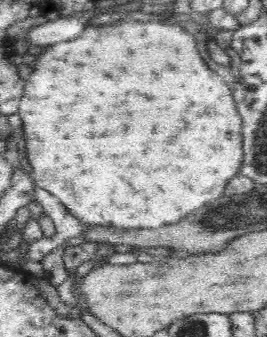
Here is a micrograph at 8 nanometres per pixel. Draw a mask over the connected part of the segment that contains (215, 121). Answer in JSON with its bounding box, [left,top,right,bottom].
[18,16,245,229]

